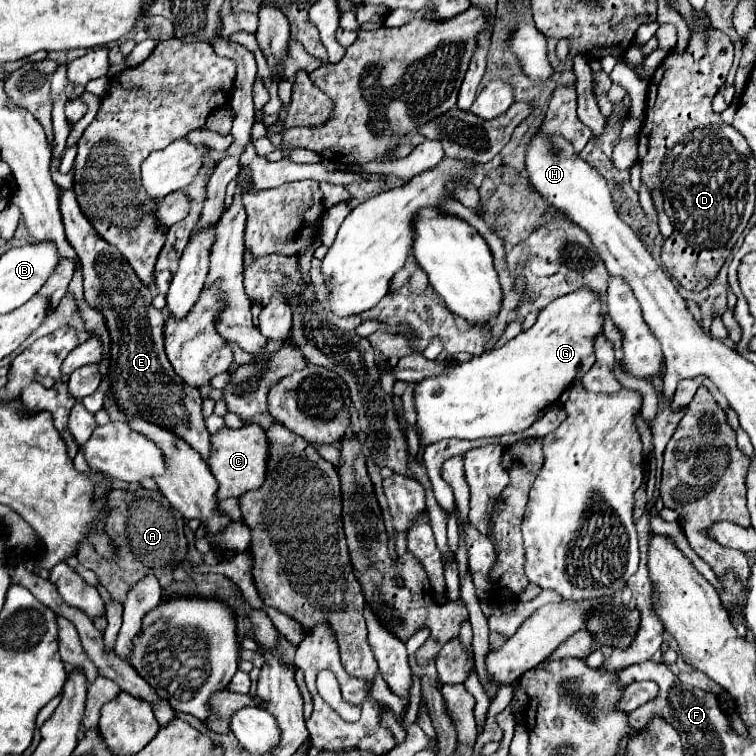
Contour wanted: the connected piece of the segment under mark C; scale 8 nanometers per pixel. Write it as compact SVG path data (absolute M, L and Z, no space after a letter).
M244 425L242 429L224 427L216 435L212 435L212 457L208 459L210 471L218 481L218 499L242 497L248 491L260 489L266 477L270 439L260 425Z

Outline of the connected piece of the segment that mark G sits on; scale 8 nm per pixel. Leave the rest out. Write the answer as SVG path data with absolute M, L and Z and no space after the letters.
M584 285L546 305L538 315L538 321L506 345L484 351L482 355L476 355L470 363L458 363L444 375L424 379L414 391L414 403L418 413L416 427L422 431L422 441L430 445L444 437L480 439L526 431L550 409L562 407L568 401L572 385L594 365L594 341L602 333L602 329L604 311L600 295L592 291L592 287Z

